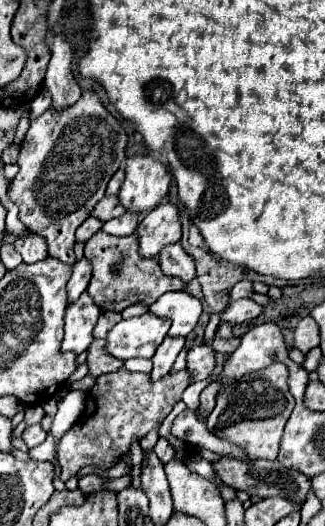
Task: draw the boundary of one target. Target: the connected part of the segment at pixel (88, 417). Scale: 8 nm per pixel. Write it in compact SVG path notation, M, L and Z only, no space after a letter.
M126 369L100 375L86 397L86 409L82 417L70 427L70 431L64 433L58 443L56 451L60 479L66 483L86 465L98 465L102 469L112 467L120 455L128 453L134 437L142 439L172 411L188 385L188 371L164 375L158 383L150 383L150 377L146 373L130 373Z

